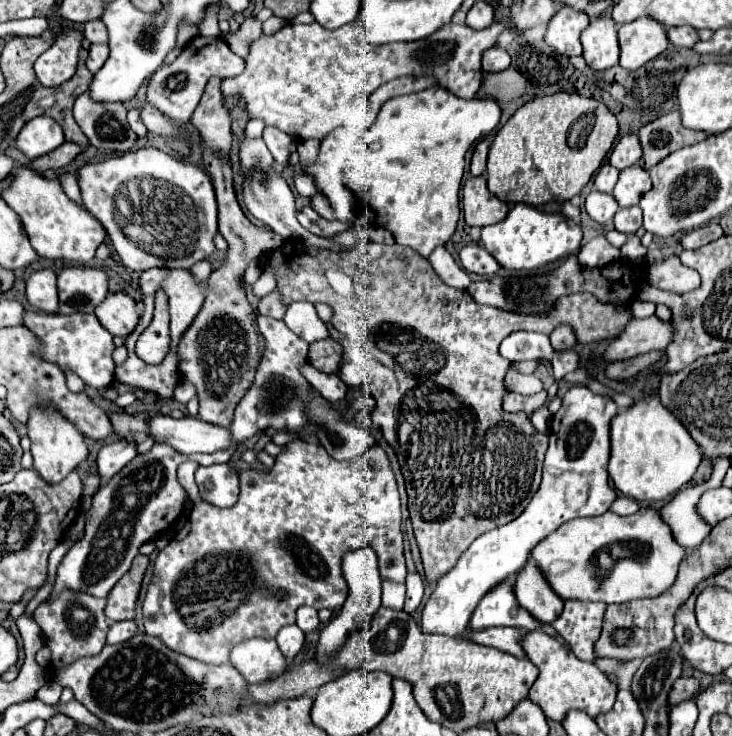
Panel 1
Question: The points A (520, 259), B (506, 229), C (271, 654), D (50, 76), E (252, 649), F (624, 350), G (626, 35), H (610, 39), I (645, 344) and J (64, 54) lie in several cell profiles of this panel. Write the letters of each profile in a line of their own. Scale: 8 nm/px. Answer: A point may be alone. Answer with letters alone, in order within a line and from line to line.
A B
C E
D J
F I
G
H

